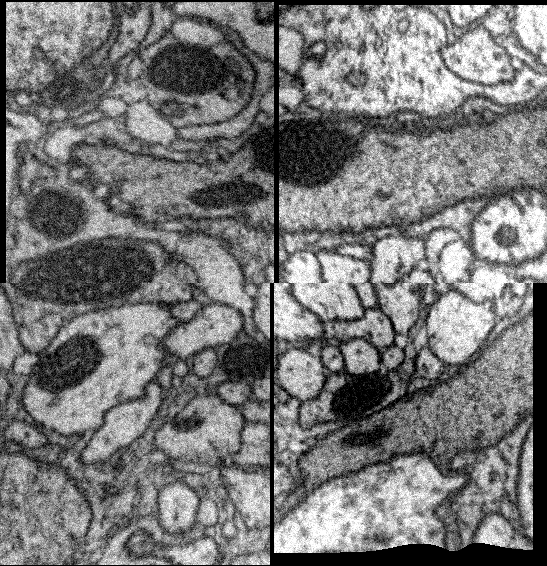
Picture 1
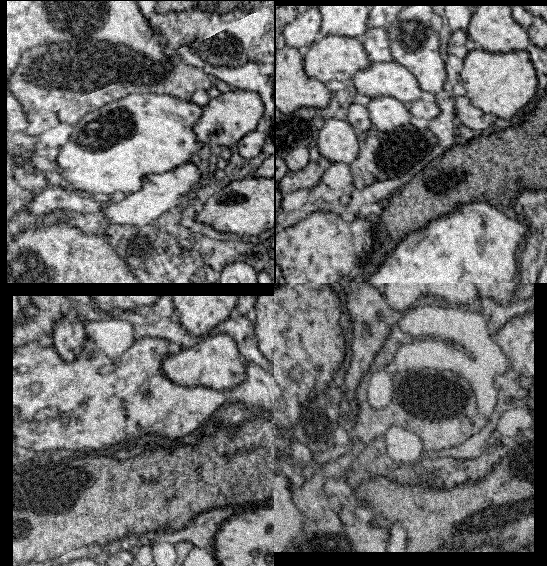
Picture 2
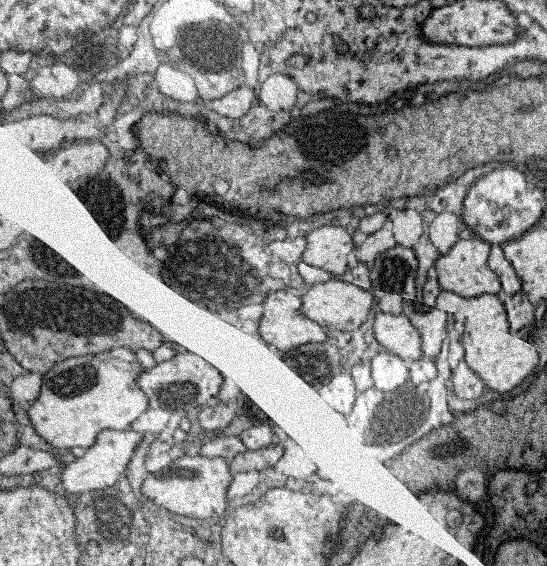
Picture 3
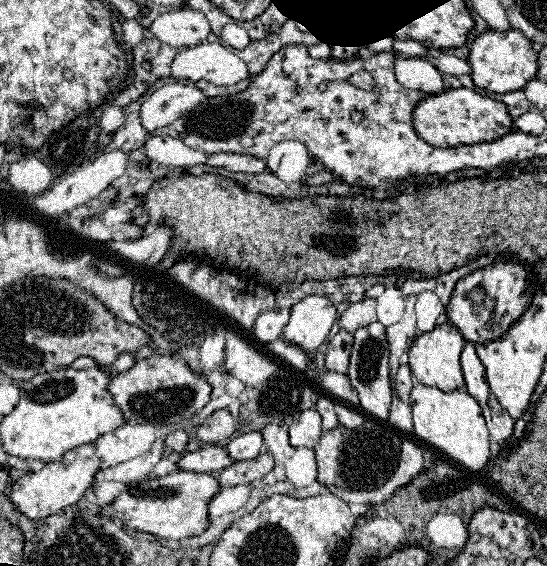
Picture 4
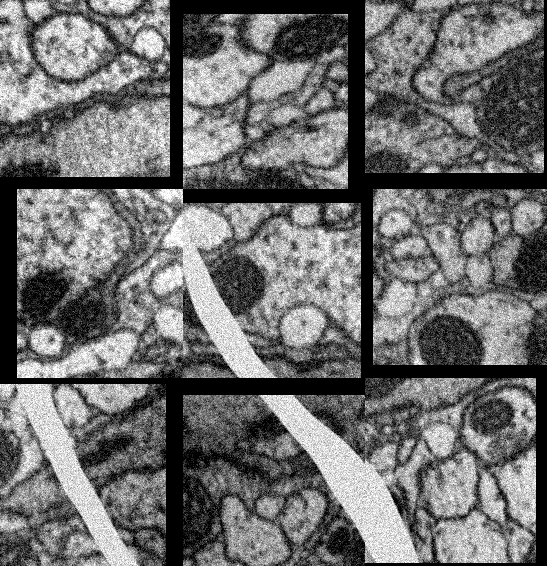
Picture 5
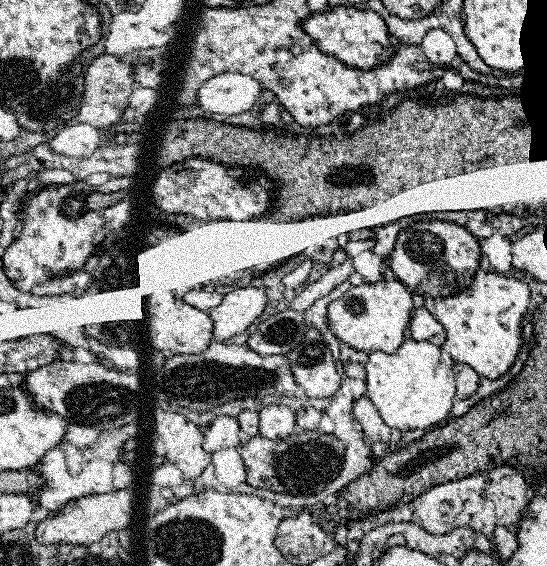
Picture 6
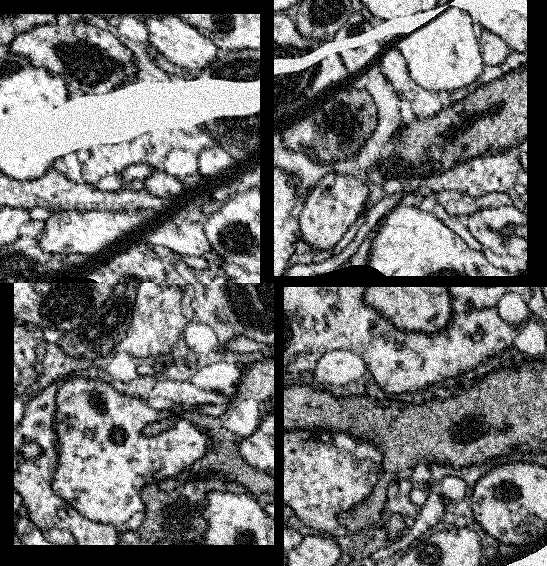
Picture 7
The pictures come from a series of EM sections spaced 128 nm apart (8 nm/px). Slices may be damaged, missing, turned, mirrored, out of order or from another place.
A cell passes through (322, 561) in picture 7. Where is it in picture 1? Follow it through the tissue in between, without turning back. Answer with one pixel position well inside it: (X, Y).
(336, 269)

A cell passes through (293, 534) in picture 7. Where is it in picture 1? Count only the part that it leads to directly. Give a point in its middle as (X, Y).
(304, 274)

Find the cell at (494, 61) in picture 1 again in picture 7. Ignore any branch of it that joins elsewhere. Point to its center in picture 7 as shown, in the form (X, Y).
(410, 302)

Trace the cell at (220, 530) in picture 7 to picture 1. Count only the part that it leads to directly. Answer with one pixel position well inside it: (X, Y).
(324, 293)

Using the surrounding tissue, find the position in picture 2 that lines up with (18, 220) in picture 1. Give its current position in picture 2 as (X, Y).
(43, 11)

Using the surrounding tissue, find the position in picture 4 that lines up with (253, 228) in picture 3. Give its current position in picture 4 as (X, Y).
(241, 301)

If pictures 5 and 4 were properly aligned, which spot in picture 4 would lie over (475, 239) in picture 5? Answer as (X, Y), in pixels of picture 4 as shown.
(298, 433)

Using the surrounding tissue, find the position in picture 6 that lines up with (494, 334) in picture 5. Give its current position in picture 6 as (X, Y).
(243, 534)

